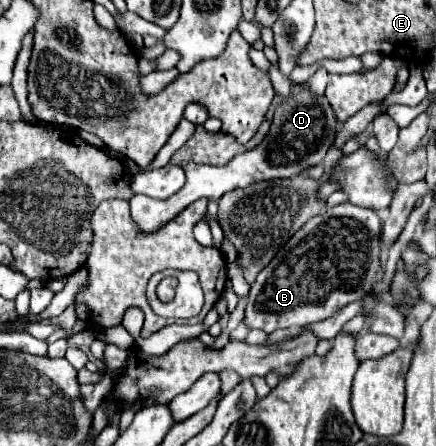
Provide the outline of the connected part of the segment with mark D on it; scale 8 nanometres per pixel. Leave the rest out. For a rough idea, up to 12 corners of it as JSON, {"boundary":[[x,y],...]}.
{"boundary":[[307,88],[275,108],[267,138],[225,166],[182,165],[167,200],[131,198],[153,234],[199,198],[323,162],[337,118]]}

